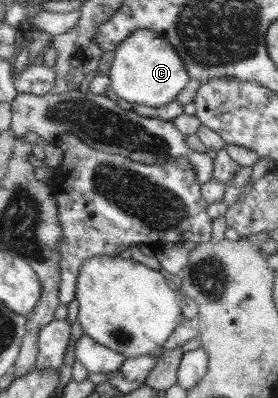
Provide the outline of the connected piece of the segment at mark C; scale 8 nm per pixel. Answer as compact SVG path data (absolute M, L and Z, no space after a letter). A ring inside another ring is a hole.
M149 29L134 31L128 39L122 40L114 49L111 90L130 104L160 107L172 103L184 89L190 76L174 48L164 36L150 32Z

